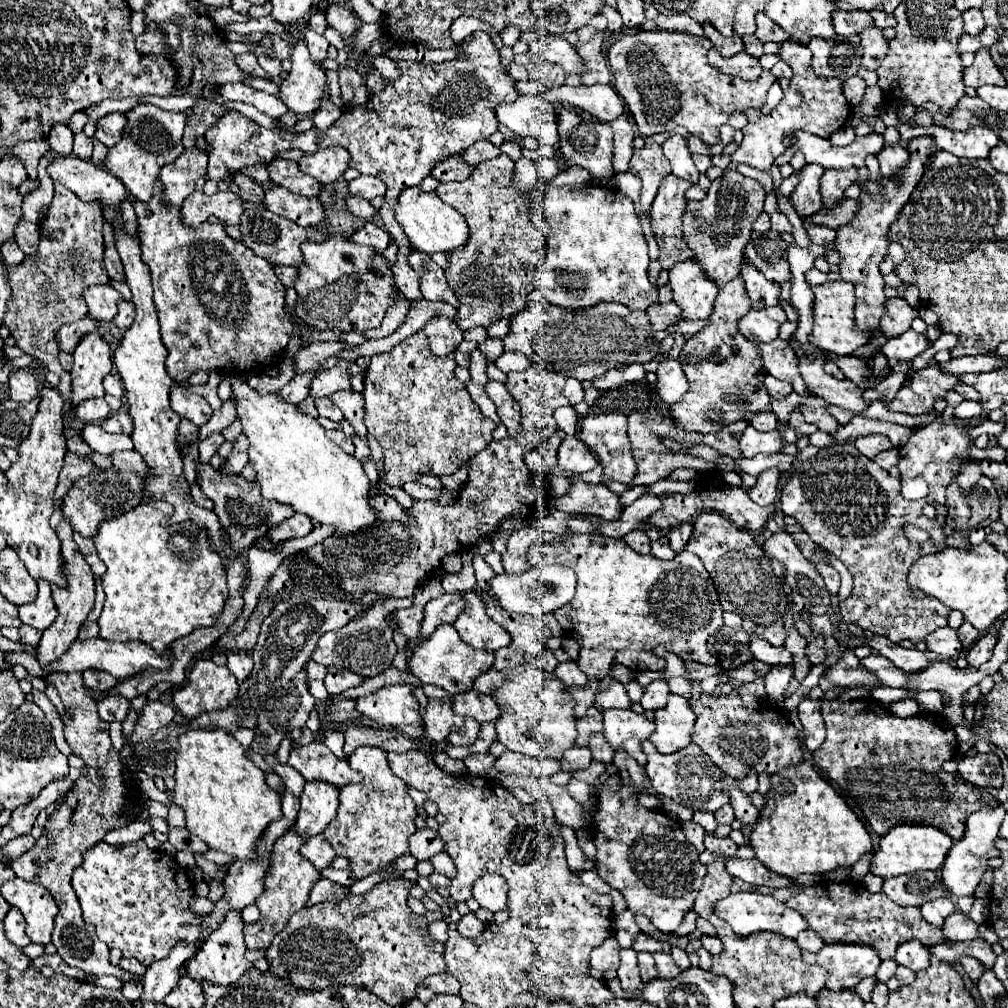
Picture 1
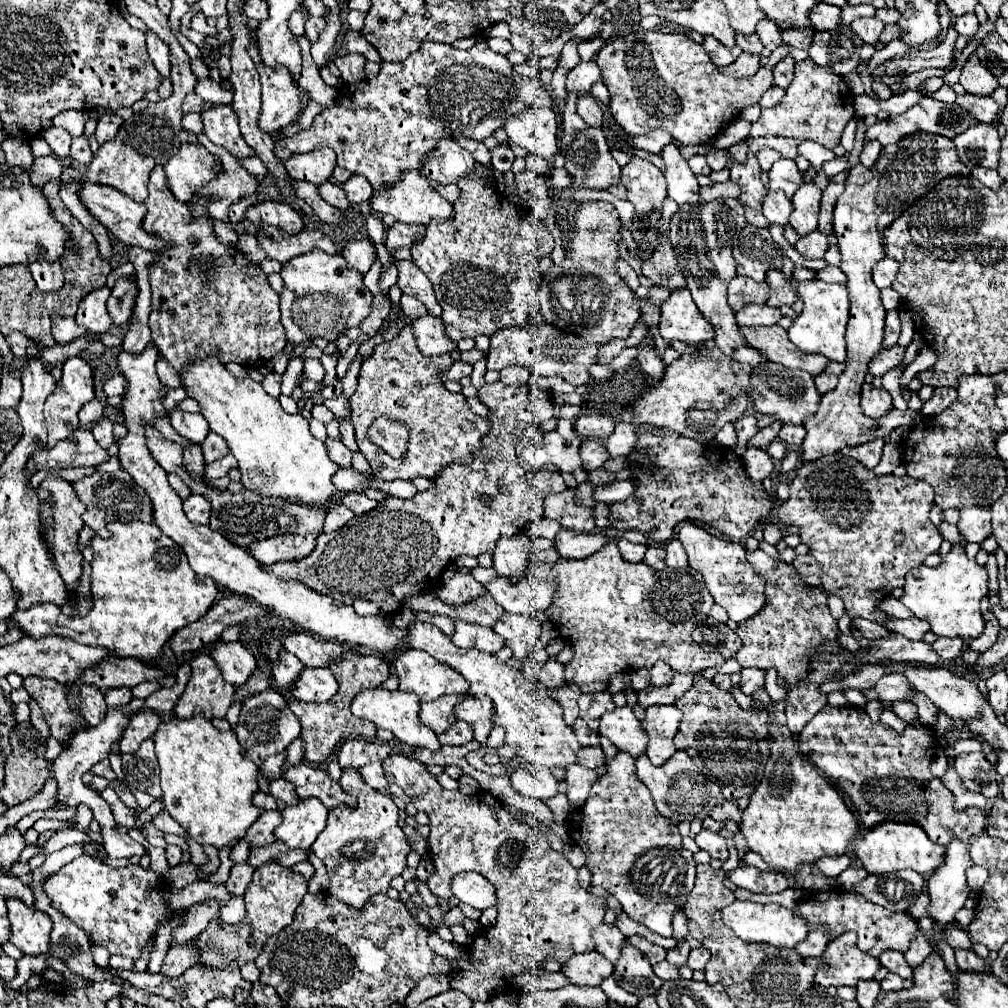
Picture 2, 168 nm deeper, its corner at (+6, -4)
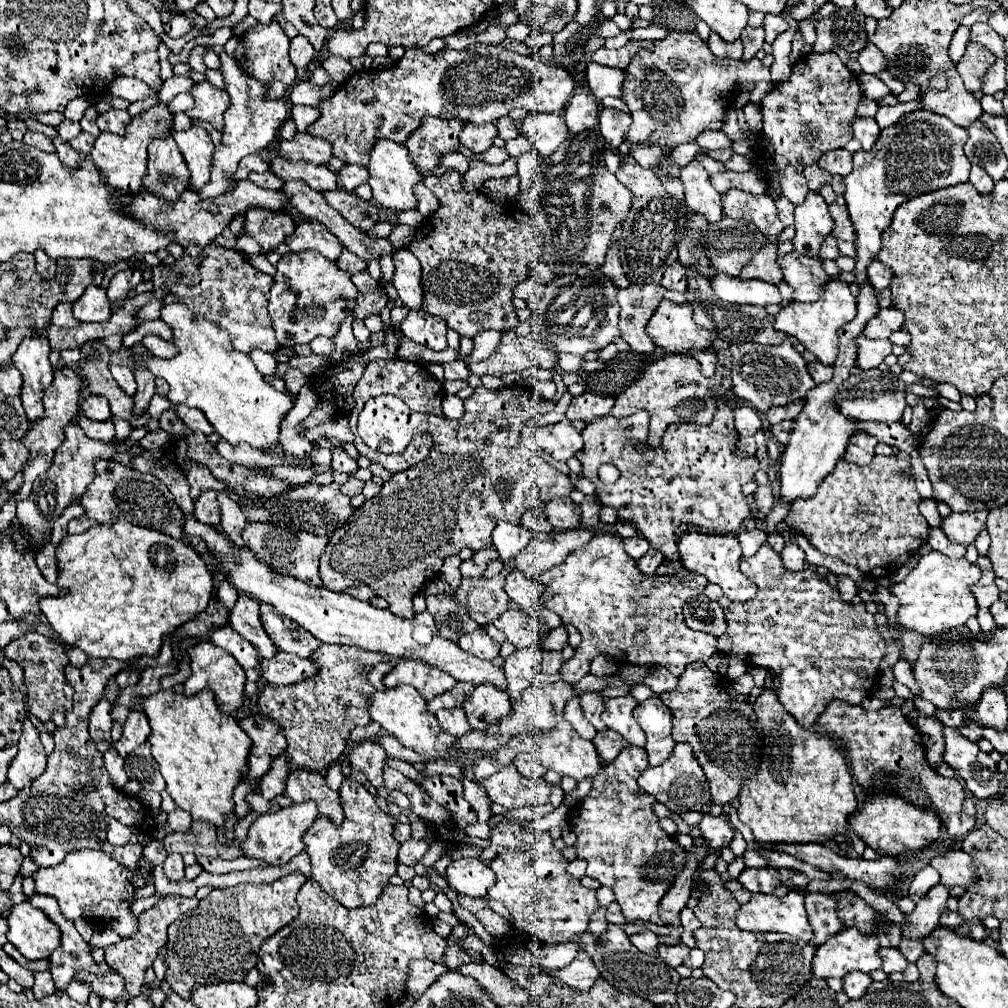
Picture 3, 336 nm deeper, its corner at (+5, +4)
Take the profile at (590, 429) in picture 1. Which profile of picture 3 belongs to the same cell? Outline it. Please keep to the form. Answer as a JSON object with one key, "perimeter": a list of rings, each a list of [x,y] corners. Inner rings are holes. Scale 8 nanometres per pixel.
{"perimeter":[[[583,392],[579,396],[573,398],[569,410],[567,410],[567,418],[569,420],[585,420],[585,422],[591,422],[595,418],[601,418],[601,416],[607,416],[611,412],[615,404],[615,398],[613,396],[607,396],[607,394],[597,394],[597,392]]]}

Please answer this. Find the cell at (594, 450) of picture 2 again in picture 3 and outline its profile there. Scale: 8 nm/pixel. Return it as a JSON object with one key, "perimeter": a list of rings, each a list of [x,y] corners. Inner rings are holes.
{"perimeter":[[[725,402],[719,404],[711,424],[695,424],[695,422],[671,424],[665,430],[661,448],[657,448],[657,450],[651,450],[645,446],[633,448],[631,444],[627,444],[627,438],[643,442],[647,426],[649,426],[649,418],[643,410],[631,414],[629,418],[623,418],[623,420],[617,420],[613,416],[597,418],[597,420],[589,422],[587,428],[581,432],[585,446],[583,446],[583,450],[577,452],[577,460],[583,466],[583,476],[595,484],[595,496],[601,498],[601,504],[615,508],[619,514],[619,520],[635,526],[643,534],[643,538],[647,538],[651,548],[661,552],[665,560],[677,562],[679,550],[675,546],[675,540],[677,540],[677,530],[681,528],[681,524],[693,524],[693,526],[703,528],[705,532],[715,532],[715,534],[733,534],[743,524],[743,520],[751,514],[751,508],[745,502],[741,486],[745,482],[753,480],[755,472],[759,470],[759,462],[755,456],[743,458],[733,452],[739,434],[735,432],[733,410]],[[605,462],[617,466],[621,472],[619,480],[613,484],[603,484],[597,476],[597,468]]]}

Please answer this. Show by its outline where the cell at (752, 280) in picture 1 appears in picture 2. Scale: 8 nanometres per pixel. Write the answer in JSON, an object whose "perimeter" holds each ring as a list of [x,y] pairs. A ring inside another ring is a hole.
{"perimeter":[[[771,268],[765,281],[770,287],[766,304],[770,304],[770,306],[782,306],[782,304],[792,306],[796,302],[796,294],[792,292],[790,282],[784,277],[782,270]]]}

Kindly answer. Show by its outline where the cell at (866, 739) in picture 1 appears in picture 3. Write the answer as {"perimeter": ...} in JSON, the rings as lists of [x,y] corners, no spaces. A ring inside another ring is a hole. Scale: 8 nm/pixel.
{"perimeter":[[[833,700],[825,712],[819,716],[817,726],[825,730],[833,740],[839,740],[839,744],[847,750],[849,766],[853,770],[853,776],[863,786],[863,790],[869,788],[871,780],[879,772],[891,772],[899,794],[905,800],[911,800],[911,804],[917,806],[931,806],[941,816],[949,836],[966,836],[975,830],[977,822],[975,818],[967,816],[963,810],[965,792],[959,780],[955,778],[943,778],[935,770],[929,768],[925,760],[925,746],[921,740],[921,734],[917,726],[913,726],[903,714],[899,706],[889,706],[883,710],[869,712],[861,704],[851,706],[841,700]]]}

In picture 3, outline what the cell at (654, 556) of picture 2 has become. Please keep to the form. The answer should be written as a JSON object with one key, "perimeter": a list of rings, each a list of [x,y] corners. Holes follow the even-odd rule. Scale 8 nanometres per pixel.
{"perimeter":[[[651,548],[641,560],[637,560],[637,568],[639,568],[643,574],[651,576],[651,574],[655,574],[655,570],[659,568],[661,562],[663,562],[663,554]]]}

